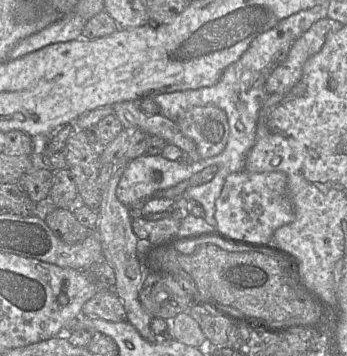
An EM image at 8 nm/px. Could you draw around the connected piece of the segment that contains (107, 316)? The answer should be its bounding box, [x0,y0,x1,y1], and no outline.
[82,289,126,322]

